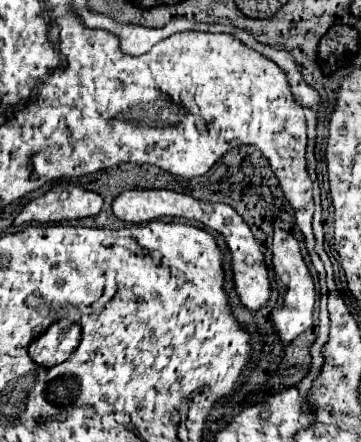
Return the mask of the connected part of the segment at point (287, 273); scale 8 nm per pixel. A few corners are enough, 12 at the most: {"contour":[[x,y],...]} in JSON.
{"contour":[[274,232],[272,268],[280,310],[270,320],[282,344],[312,326],[314,282],[298,240]]}

